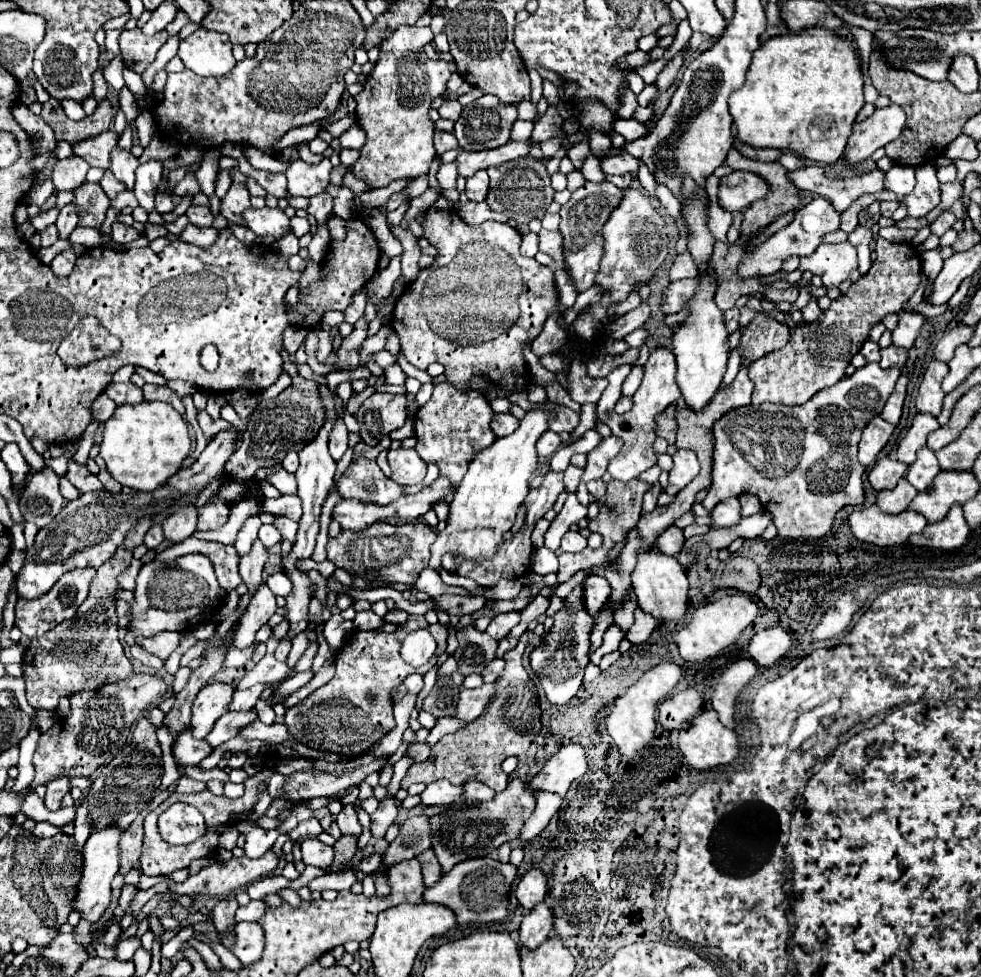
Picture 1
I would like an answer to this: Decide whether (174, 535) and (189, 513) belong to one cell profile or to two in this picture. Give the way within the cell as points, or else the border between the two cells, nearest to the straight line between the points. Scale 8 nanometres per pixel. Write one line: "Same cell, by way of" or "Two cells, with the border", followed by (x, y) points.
Same cell, by way of (186, 527)

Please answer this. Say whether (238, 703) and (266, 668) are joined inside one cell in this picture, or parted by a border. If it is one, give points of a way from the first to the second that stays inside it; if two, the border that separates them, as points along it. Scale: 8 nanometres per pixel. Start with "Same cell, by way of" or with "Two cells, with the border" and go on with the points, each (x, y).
Two cells, with the border (237, 688), (239, 688), (240, 690), (245, 690), (259, 683), (271, 684), (279, 682)

